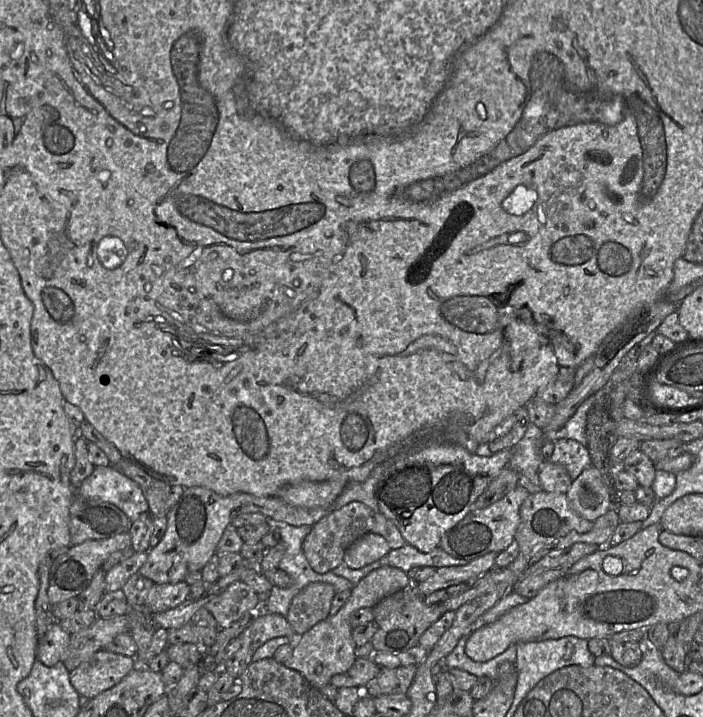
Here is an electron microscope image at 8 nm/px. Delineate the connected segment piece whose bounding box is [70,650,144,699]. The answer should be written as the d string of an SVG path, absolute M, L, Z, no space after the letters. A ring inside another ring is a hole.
M100 650L70 673L70 682L79 695L92 699L103 691L114 687L137 667L144 666L139 665L135 657Z

